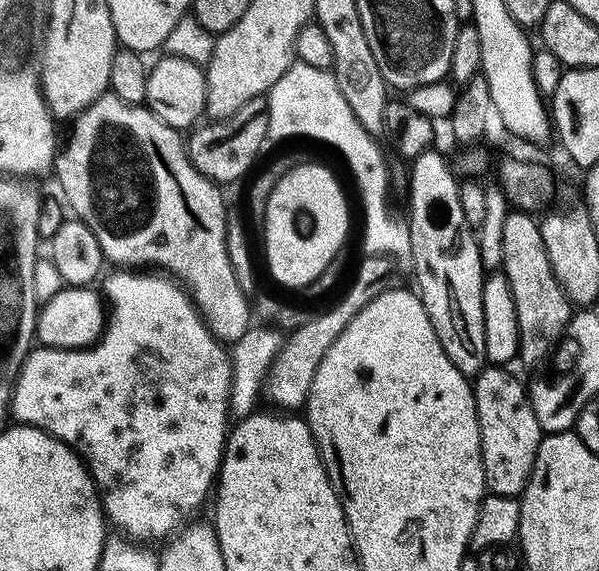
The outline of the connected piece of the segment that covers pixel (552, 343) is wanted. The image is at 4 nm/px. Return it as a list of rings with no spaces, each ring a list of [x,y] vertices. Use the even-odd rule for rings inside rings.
[[[522,208],[512,209],[505,216],[505,229],[501,236],[505,236],[505,252],[501,272],[509,280],[509,288],[513,292],[513,304],[517,304],[517,332],[519,333],[520,363],[527,366],[539,366],[543,361],[554,355],[558,345],[563,341],[567,326],[571,323],[573,303],[567,293],[561,288],[553,268],[549,264],[549,256],[545,252],[545,240],[541,240],[539,222],[531,219],[532,215]]]

